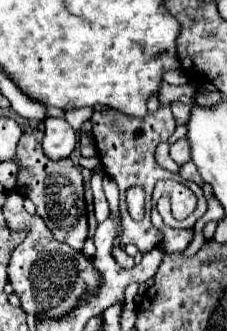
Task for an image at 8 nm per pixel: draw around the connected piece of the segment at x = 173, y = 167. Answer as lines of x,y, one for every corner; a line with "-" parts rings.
163,142
163,144
157,146
157,150
155,150
155,160
157,160
157,164
163,166
165,170
169,170
169,172
179,172
179,166
177,166
177,164
171,160
171,156
169,156
169,144
167,144
167,142

